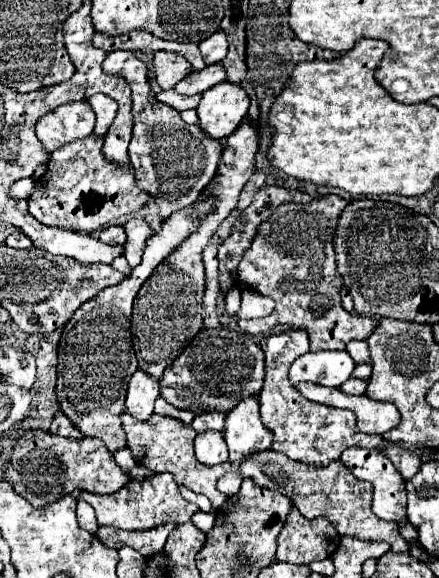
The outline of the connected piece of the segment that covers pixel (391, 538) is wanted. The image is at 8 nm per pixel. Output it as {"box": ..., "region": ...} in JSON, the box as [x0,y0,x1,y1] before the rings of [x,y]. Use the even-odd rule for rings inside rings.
{"box":[239,451,409,553],"region":[[[257,451],[253,457],[243,459],[239,465],[241,477],[253,479],[259,487],[267,487],[287,495],[293,505],[307,519],[327,517],[341,537],[355,537],[363,541],[385,541],[391,543],[391,551],[409,553],[409,543],[401,537],[397,523],[387,523],[375,517],[371,511],[373,487],[367,481],[359,481],[351,471],[347,471],[343,461],[329,463],[327,467],[307,467],[305,463],[295,463],[277,451]]]}

